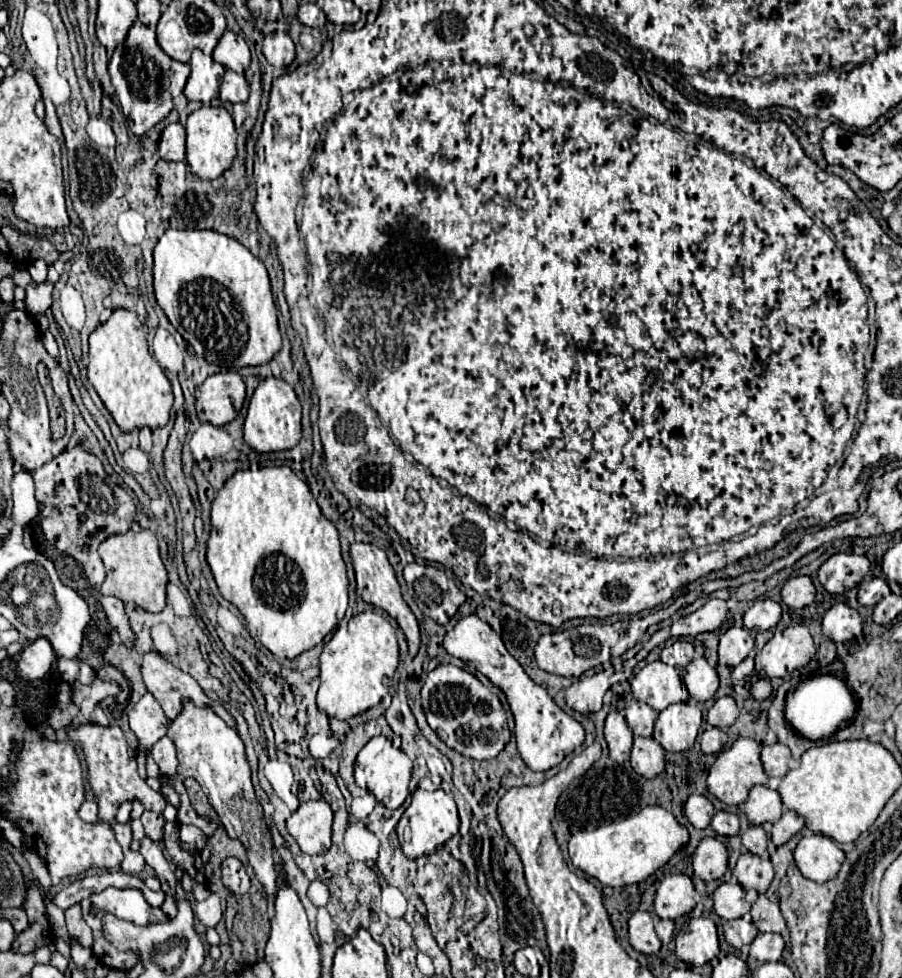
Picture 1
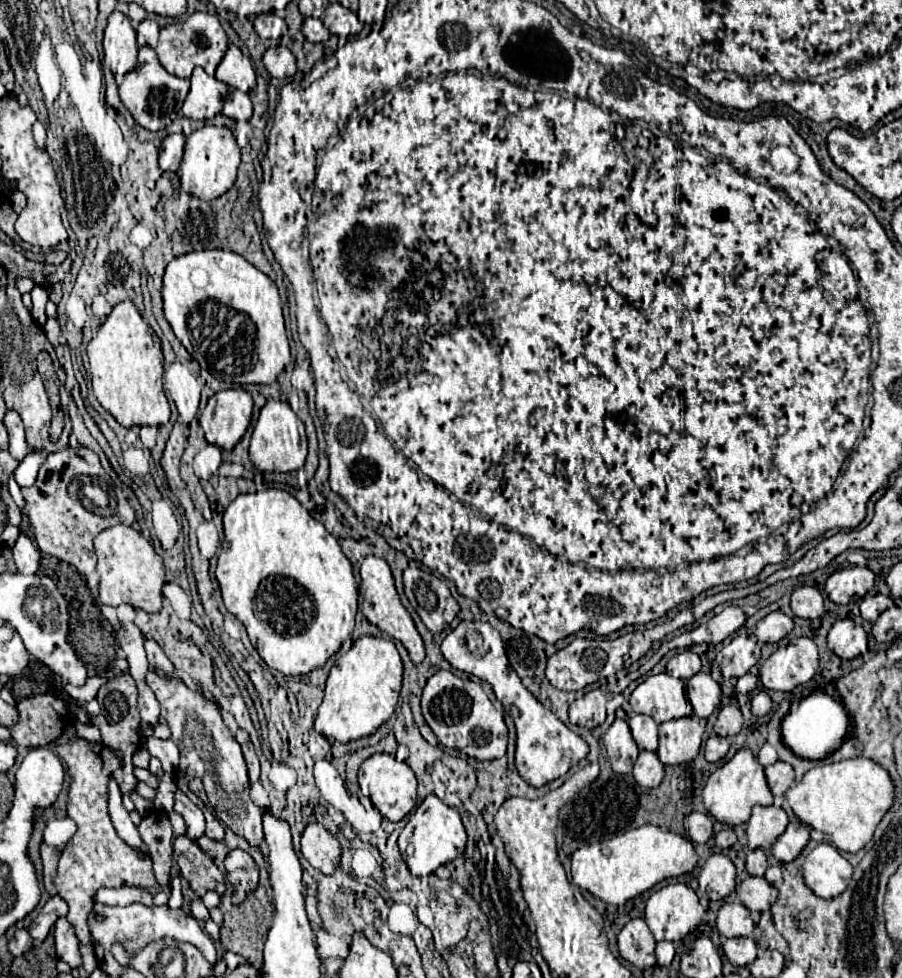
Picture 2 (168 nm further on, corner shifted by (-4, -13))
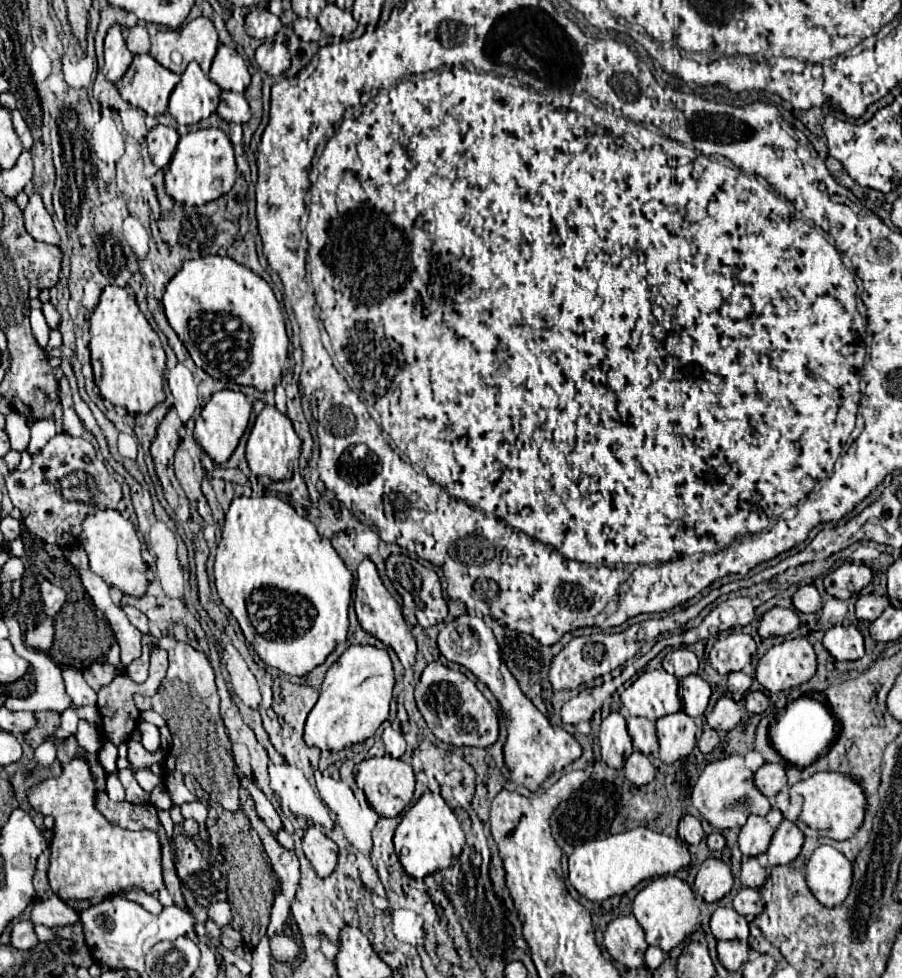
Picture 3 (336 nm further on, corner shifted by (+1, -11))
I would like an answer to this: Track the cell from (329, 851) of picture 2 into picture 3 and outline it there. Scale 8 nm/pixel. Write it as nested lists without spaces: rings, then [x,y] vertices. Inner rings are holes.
[[[310,826],[302,838],[302,848],[318,878],[326,878],[332,874],[338,860],[338,846],[334,840],[322,834],[316,826]]]

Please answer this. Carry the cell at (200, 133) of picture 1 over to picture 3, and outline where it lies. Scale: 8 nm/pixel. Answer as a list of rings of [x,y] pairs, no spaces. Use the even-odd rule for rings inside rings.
[[[206,128],[206,130],[196,130],[180,136],[178,148],[164,174],[164,188],[168,196],[172,196],[176,202],[186,206],[202,206],[230,192],[234,182],[236,182],[234,148],[230,138],[222,130]],[[214,178],[222,180],[218,188],[212,188]]]

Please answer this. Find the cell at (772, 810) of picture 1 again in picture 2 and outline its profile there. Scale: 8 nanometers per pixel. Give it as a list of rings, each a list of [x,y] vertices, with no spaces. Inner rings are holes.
[[[753,806],[747,822],[747,844],[749,848],[771,848],[773,842],[785,832],[787,814],[775,806]]]

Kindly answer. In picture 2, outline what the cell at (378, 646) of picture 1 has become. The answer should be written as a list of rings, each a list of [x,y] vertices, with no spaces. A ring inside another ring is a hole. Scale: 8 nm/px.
[[[361,636],[353,646],[335,660],[325,696],[315,718],[315,730],[329,740],[349,742],[373,734],[393,714],[401,690],[403,662],[391,640],[381,636]]]

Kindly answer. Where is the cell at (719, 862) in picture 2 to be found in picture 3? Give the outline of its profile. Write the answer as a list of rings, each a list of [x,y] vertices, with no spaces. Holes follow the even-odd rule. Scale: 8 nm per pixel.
[[[708,858],[696,874],[696,890],[704,902],[718,902],[732,890],[734,878],[730,866],[722,860]]]

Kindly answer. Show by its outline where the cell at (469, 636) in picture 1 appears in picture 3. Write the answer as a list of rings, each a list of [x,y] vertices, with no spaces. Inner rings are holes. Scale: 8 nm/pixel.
[[[460,616],[446,624],[438,634],[438,648],[440,652],[450,660],[464,668],[468,668],[480,682],[484,682],[490,692],[500,702],[502,712],[506,714],[506,730],[508,738],[504,744],[504,760],[512,774],[512,780],[530,792],[536,792],[540,784],[552,774],[562,770],[566,764],[572,764],[576,758],[580,758],[582,748],[576,742],[572,734],[568,734],[564,728],[552,724],[520,690],[516,678],[510,674],[506,664],[500,658],[498,642],[492,634],[492,630],[484,624],[478,616]]]

